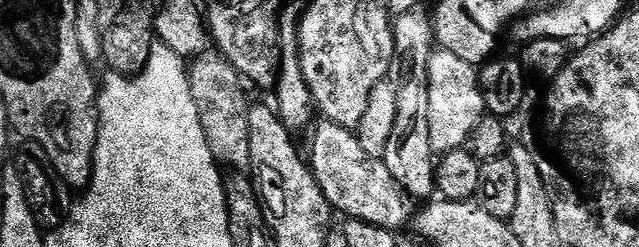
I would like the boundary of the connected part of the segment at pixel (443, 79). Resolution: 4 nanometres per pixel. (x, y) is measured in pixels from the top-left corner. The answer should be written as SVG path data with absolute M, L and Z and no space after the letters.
M434 49L429 61L429 99L431 100L431 148L434 155L449 154L466 145L471 132L486 117L487 111L478 67L459 60L452 52Z

